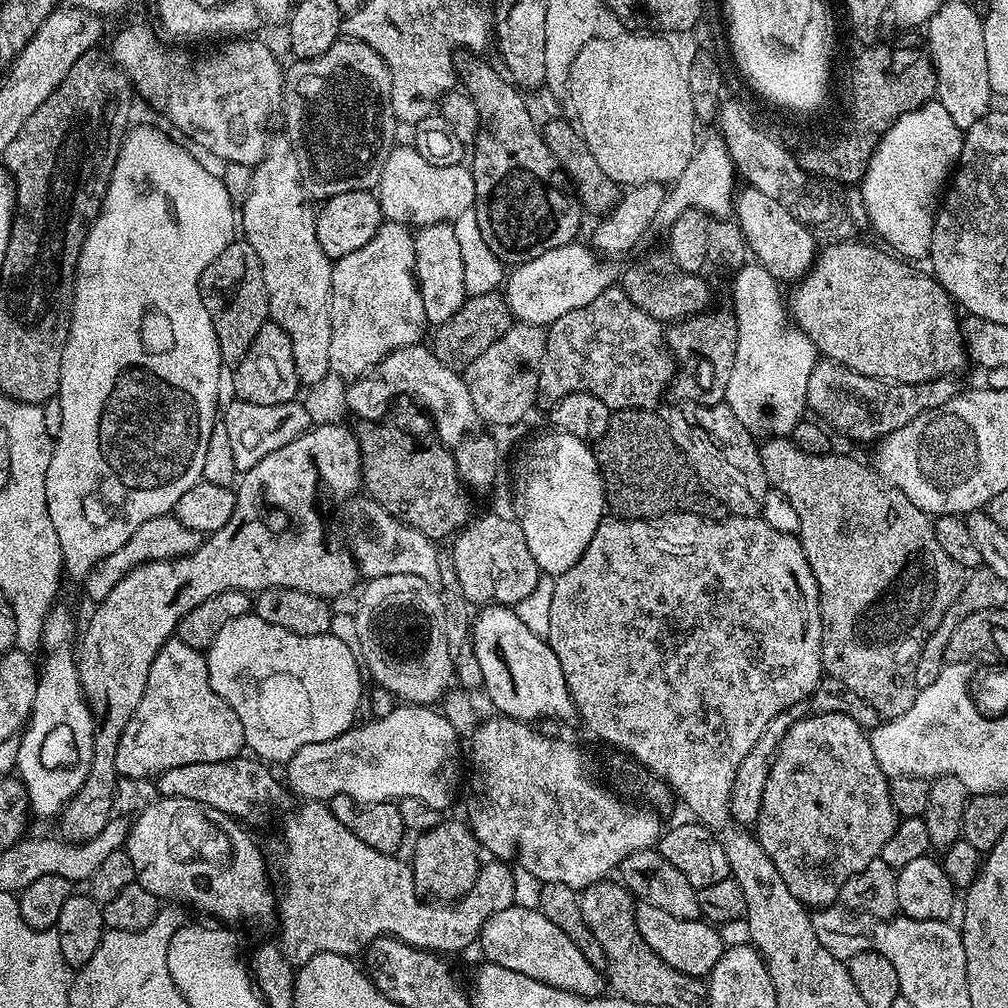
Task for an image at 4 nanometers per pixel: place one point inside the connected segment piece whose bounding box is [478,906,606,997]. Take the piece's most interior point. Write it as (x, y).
(522, 939)

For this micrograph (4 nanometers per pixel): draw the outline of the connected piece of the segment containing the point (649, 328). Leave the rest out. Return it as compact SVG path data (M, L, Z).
M613 286L606 289L590 306L582 306L578 310L570 310L570 314L562 314L553 324L547 325L548 341L544 351L544 361L540 367L537 397L545 400L548 406L554 405L566 394L585 392L594 394L594 398L602 398L606 406L613 410L622 408L657 407L656 403L669 391L674 375L672 351L668 349L666 328L661 321L655 320L646 310L634 306L625 294L623 287Z

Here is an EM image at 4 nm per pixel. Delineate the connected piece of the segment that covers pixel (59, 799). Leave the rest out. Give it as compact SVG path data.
M56 606L44 618L44 664L39 665L34 706L19 737L15 771L24 784L33 813L55 817L78 794L90 772L96 720L80 685L80 669L74 645L78 628L66 609Z

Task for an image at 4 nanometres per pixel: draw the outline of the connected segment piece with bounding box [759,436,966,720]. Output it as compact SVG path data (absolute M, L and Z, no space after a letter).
M773 436L765 439L763 443L759 445L762 470L766 474L769 485L775 491L780 492L788 500L790 506L797 511L800 545L806 554L806 562L814 574L820 591L820 621L822 622L820 662L823 671L829 676L839 677L843 677L844 672L848 672L846 683L850 686L850 690L854 690L854 694L858 694L858 698L866 698L866 702L870 702L870 706L874 706L874 710L878 710L878 714L884 720L893 720L898 714L906 714L906 710L910 710L910 706L914 706L914 698L918 691L916 667L918 666L918 654L922 654L924 639L936 629L938 622L942 622L946 610L950 610L950 602L954 602L954 598L958 598L958 594L962 594L962 586L966 579L965 569L960 568L958 562L954 562L954 558L948 557L943 552L942 546L938 546L938 538L934 538L933 517L923 512L918 506L914 506L914 502L910 502L910 498L906 498L906 494L902 494L902 490L898 490L890 482L883 480L876 473L875 468L869 466L865 461L864 465L862 461L855 460L852 456L806 454L806 450L798 450L798 446L792 439L782 436Z

